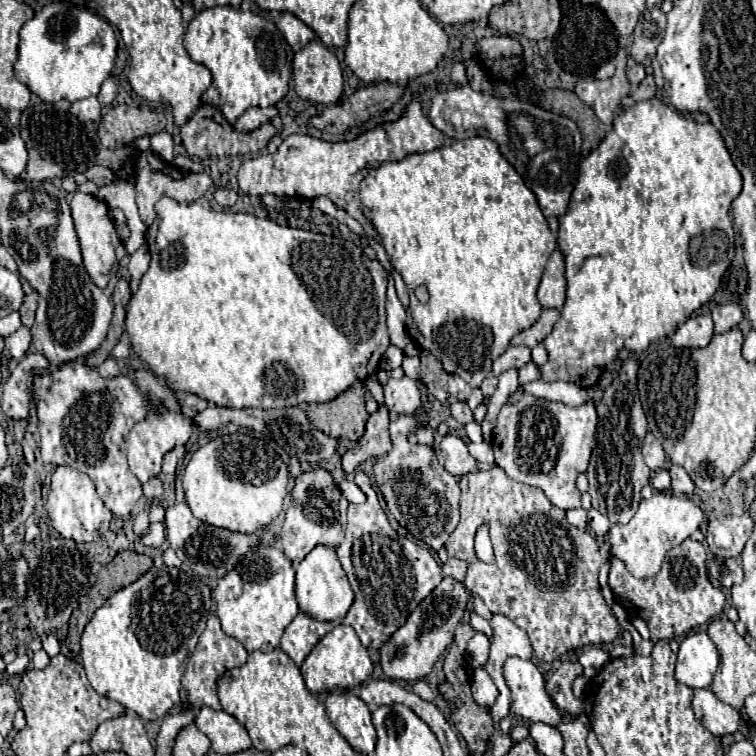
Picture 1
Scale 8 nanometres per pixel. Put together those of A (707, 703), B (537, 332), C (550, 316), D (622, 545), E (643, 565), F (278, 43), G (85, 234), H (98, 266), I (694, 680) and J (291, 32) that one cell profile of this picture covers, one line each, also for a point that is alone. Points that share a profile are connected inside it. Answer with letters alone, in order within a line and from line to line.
A
B C
D E
F
G H
I
J

